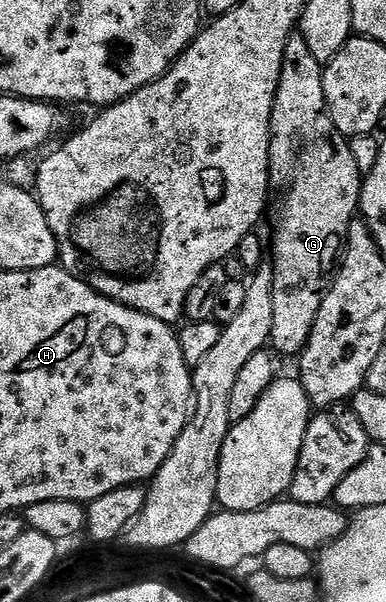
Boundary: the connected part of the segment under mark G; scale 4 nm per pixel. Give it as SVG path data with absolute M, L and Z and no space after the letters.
M295 31L284 47L284 63L280 67L280 83L276 87L270 124L270 180L275 190L283 189L282 198L278 201L278 222L274 225L274 246L268 249L269 256L270 253L274 256L274 314L269 344L275 354L283 353L293 358L301 354L302 348L310 341L320 303L324 303L336 276L336 266L344 252L348 227L359 216L364 169L358 166L350 145L347 138L336 132L326 112L323 62L312 55L302 32Z

